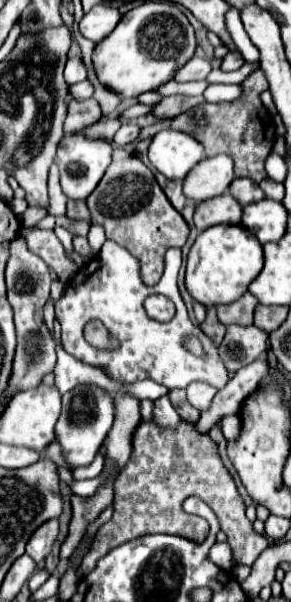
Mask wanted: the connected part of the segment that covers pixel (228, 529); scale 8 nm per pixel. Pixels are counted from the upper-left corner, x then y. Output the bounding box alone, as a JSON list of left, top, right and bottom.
[77,421,269,575]

